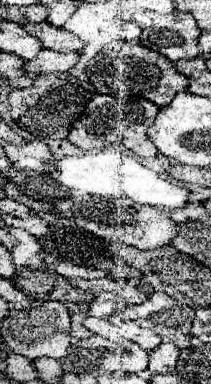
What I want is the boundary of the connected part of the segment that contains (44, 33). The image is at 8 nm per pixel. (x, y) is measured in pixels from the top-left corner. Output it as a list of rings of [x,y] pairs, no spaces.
[[[39,22],[39,24],[27,24],[25,30],[35,36],[47,50],[55,50],[55,52],[77,52],[83,42],[79,38],[75,38],[71,32],[63,30],[63,28],[55,28],[49,26],[49,22]]]

